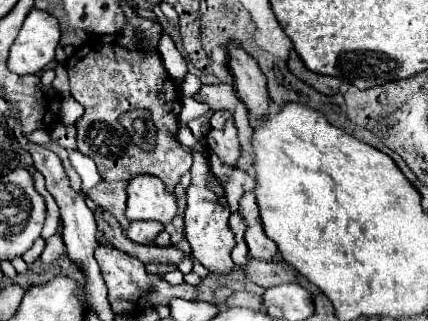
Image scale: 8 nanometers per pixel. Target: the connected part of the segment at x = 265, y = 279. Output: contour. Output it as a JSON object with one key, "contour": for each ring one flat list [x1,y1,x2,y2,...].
{"contour":[[280,252,272,260,256,260,248,256,248,262,244,266,234,266,234,270,242,270,250,282,262,288,270,288,280,282,298,284,298,272,282,258]]}

